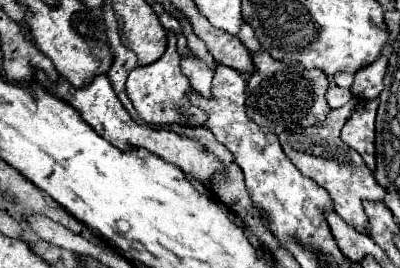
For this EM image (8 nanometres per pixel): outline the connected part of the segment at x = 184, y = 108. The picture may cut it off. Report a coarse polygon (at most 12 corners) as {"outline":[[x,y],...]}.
{"outline":[[176,36],[166,54],[138,66],[126,92],[152,126],[206,126],[190,104]]}

